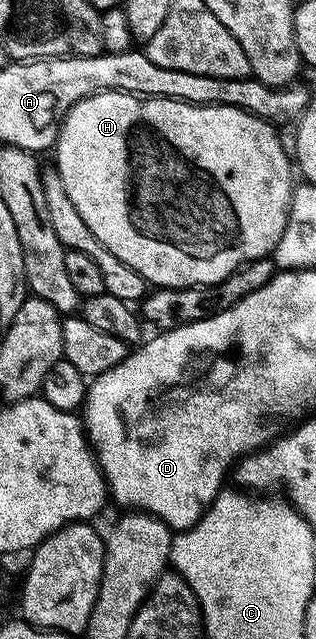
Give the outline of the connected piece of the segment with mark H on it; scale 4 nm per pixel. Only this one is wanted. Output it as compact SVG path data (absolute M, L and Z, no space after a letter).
M99 91L96 95L80 100L66 115L66 120L58 131L58 141L52 148L52 156L58 162L55 163L56 169L60 173L60 181L64 181L68 201L76 209L76 213L84 217L84 225L88 225L96 238L109 251L116 253L116 257L120 257L124 265L136 269L136 273L140 273L140 277L144 277L147 284L155 288L195 287L224 281L224 277L228 277L244 264L267 258L280 241L284 225L288 225L290 202L296 186L296 171L292 166L291 156L288 151L286 156L282 139L277 133L279 132L272 123L232 105L200 105L185 103L179 99L129 95L126 91Z

